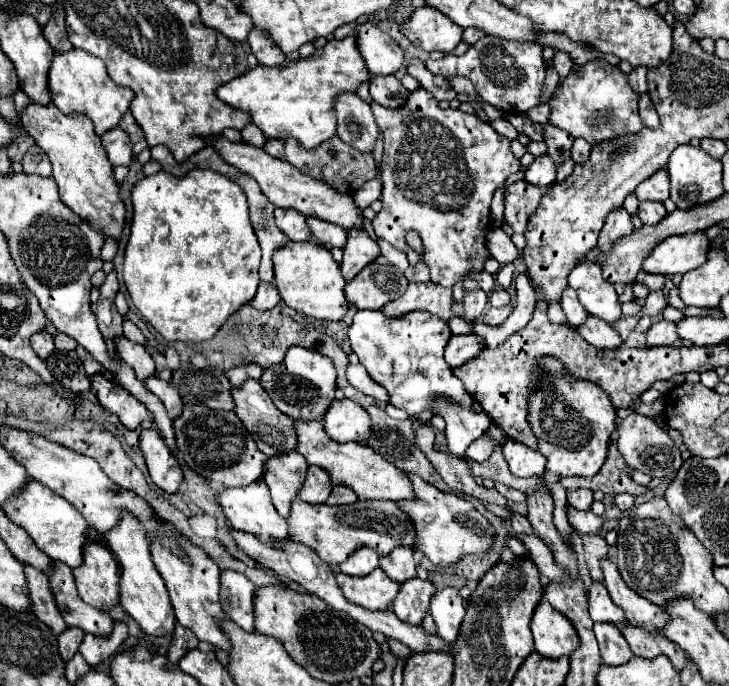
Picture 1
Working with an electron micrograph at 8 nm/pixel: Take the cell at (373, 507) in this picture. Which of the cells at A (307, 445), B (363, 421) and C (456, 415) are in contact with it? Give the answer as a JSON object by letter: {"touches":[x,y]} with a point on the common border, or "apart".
{"A":{"touches":[378,499]},"B":"apart","C":"apart"}

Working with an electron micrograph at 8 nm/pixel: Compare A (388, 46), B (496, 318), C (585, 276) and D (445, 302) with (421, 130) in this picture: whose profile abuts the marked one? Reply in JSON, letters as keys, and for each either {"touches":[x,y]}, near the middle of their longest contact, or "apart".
{"A":"apart","B":"apart","C":"apart","D":{"touches":[440,284]}}

